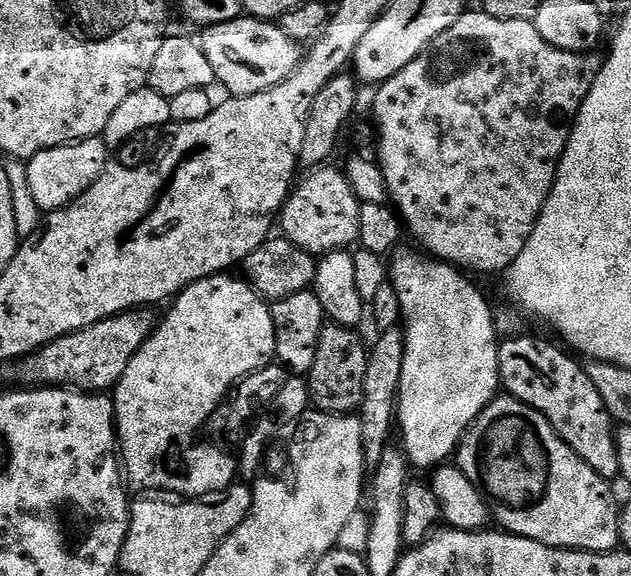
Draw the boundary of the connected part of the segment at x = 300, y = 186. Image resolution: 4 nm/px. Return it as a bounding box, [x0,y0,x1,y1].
[281,165,359,257]

